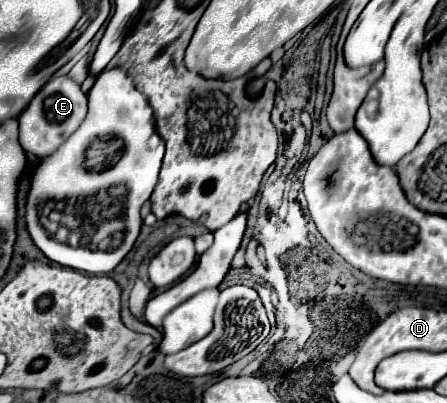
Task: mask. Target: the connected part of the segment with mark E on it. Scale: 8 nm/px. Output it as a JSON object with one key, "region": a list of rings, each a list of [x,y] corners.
{"region":[[[54,77],[50,79],[30,101],[30,105],[20,115],[20,143],[28,155],[38,159],[50,157],[62,141],[66,141],[84,121],[88,111],[88,97],[82,93],[80,85],[74,83],[70,77]]]}

